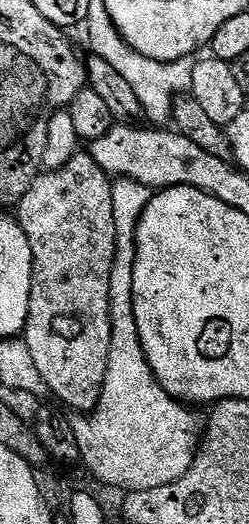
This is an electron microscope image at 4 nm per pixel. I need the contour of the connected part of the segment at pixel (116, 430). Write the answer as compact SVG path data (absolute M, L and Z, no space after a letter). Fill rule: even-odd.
M116 178L111 184L113 193L113 225L115 226L115 260L111 270L109 297L111 298L111 344L109 365L105 373L105 385L94 411L86 417L74 420L75 436L79 446L82 466L87 466L97 478L111 487L120 487L123 493L157 489L177 481L193 465L195 452L205 430L204 420L199 419L198 410L165 393L163 386L155 380L153 369L143 352L141 337L137 333L135 306L133 305L133 265L135 264L135 238L141 217L149 205L152 188L132 179Z

